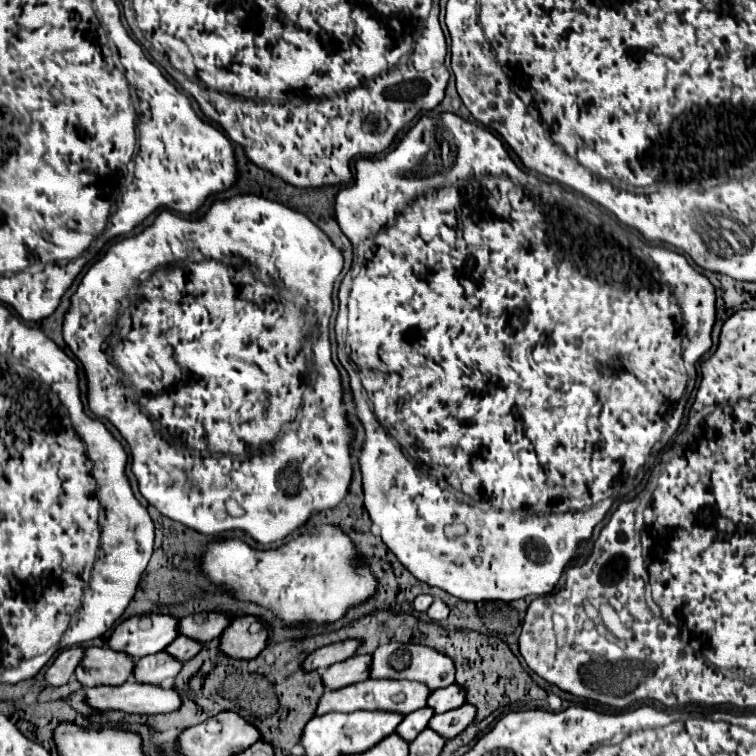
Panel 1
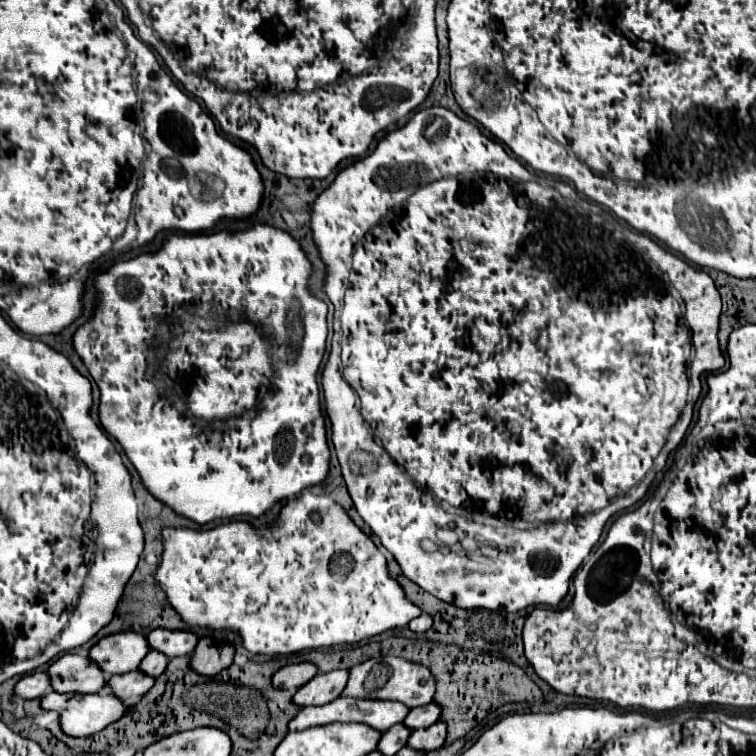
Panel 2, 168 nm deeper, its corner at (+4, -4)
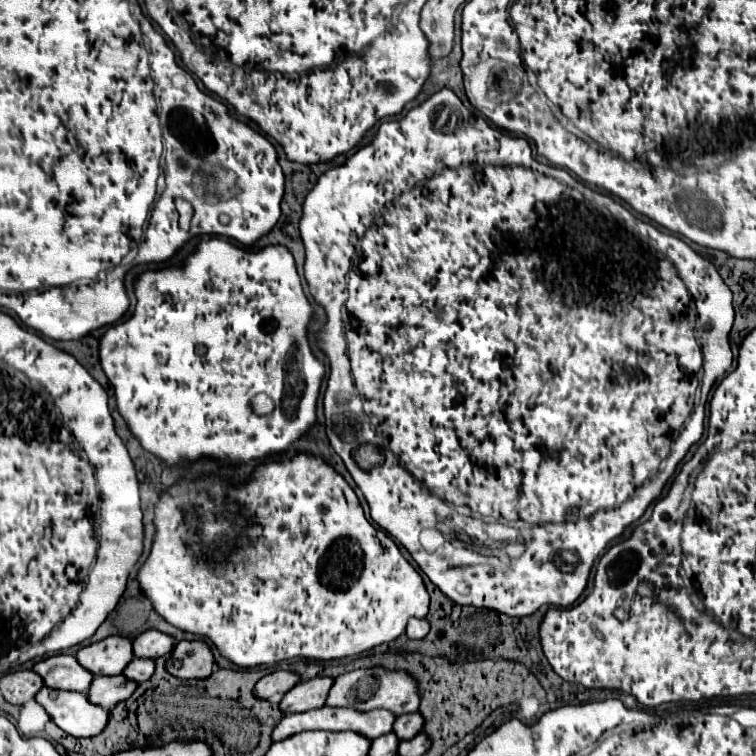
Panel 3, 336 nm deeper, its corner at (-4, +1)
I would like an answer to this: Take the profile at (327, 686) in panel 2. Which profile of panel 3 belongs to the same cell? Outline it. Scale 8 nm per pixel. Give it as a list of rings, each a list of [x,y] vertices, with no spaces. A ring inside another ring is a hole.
[[[316,677],[316,679],[308,679],[308,681],[300,681],[296,683],[280,701],[280,711],[284,713],[304,713],[316,707],[322,707],[328,691],[332,687],[330,677]]]

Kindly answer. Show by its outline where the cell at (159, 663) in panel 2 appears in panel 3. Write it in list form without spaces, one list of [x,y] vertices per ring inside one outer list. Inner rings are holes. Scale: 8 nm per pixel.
[[[134,659],[132,663],[128,663],[124,675],[126,679],[132,679],[134,683],[142,683],[148,681],[154,673],[154,661],[152,659]]]

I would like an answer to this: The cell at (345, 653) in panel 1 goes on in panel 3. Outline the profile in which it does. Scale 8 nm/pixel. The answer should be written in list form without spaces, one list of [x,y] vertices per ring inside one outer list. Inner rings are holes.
[[[274,671],[256,683],[254,695],[260,699],[268,699],[268,701],[280,701],[298,681],[300,681],[300,677],[296,673]]]

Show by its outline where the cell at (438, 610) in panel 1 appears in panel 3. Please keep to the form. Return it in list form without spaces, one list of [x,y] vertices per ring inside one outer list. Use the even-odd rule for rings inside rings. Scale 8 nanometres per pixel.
[[[408,619],[408,627],[406,627],[406,635],[408,639],[424,639],[426,633],[430,631],[430,625],[426,619]]]

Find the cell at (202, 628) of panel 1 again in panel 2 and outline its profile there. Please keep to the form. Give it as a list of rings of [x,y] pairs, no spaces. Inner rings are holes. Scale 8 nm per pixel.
[[[152,630],[148,634],[148,642],[152,650],[160,650],[166,656],[174,658],[174,656],[184,656],[184,654],[192,654],[192,648],[196,648],[196,640],[198,634],[190,632],[190,630]]]

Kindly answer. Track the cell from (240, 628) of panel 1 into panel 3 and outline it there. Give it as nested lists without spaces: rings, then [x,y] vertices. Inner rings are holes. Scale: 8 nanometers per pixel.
[[[180,641],[166,659],[166,671],[178,679],[206,679],[212,673],[212,665],[212,651],[202,641]],[[172,657],[182,661],[180,669],[172,667]]]

